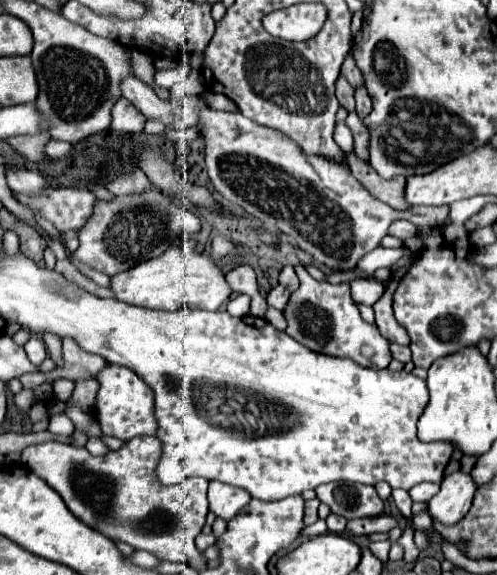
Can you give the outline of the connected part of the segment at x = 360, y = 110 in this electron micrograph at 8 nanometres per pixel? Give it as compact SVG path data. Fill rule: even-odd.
M360 87L360 89L356 91L356 113L358 113L360 119L364 119L370 111L372 111L372 101L370 101L366 89Z

